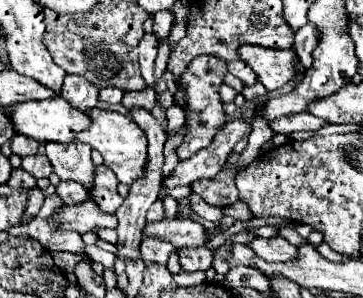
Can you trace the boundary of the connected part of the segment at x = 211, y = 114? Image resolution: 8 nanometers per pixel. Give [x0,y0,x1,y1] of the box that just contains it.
[177,55,227,159]

